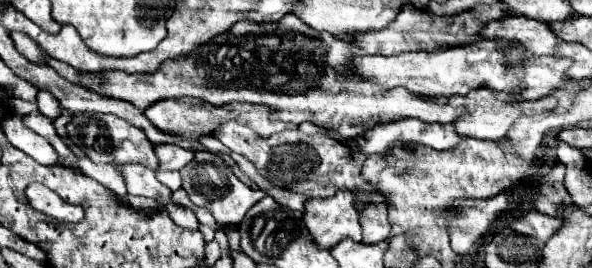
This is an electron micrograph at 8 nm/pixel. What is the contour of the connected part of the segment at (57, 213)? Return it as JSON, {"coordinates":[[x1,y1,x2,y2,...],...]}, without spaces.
{"coordinates":[[30,184,26,188,26,198,34,210,38,210,58,222,70,224,70,222,80,222,84,218,80,206,72,206,72,204,64,202,58,194,54,194,50,188,46,188,42,184]]}

